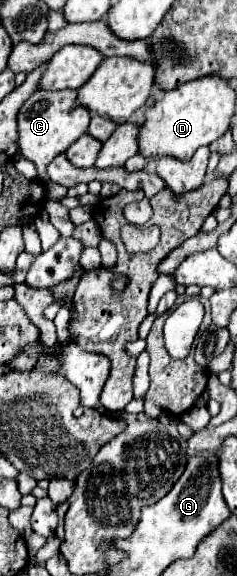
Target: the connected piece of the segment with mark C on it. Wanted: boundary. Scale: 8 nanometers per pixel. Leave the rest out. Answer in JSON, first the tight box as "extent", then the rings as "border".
{"extent":[17,89,91,183],"border":[[[39,89],[21,105],[21,109],[17,113],[17,133],[19,133],[17,147],[19,147],[19,153],[25,159],[35,163],[35,169],[37,169],[39,179],[43,183],[49,181],[49,177],[47,177],[49,161],[55,155],[63,153],[89,127],[89,121],[91,121],[89,111],[85,111],[83,107],[69,111],[75,97],[77,97],[77,91],[73,91],[73,89],[65,89],[65,91],[41,91]]]}

